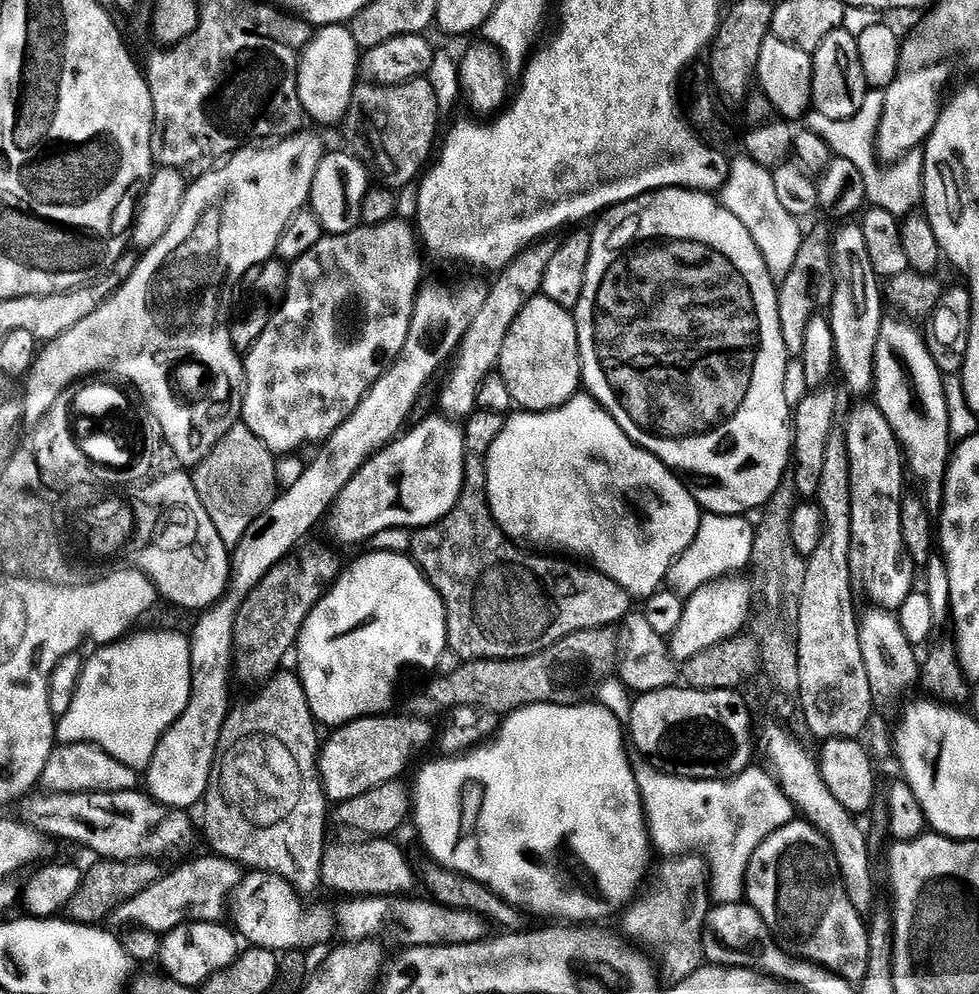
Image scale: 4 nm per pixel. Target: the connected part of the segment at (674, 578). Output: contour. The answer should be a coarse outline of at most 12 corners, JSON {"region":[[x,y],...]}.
{"region":[[705,513],[668,571],[685,600],[751,563],[755,529],[743,515]]}

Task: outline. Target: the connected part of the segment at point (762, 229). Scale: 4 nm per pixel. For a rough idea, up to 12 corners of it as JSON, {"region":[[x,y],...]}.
{"region":[[747,154],[720,200],[781,283],[802,241],[772,172]]}

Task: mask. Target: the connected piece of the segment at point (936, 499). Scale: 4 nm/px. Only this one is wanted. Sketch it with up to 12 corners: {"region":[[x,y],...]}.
{"region":[[890,316],[874,402],[936,514],[952,449],[943,373]]}

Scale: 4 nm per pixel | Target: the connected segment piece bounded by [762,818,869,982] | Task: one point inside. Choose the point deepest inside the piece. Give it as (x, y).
(812, 917)

